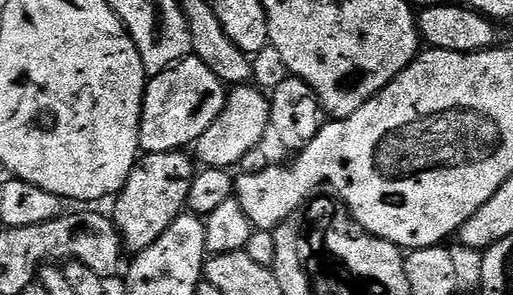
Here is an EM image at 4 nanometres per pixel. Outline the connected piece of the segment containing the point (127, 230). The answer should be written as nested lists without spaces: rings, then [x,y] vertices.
[[[184,150],[162,154],[150,152],[139,157],[126,186],[115,197],[116,209],[111,209],[110,212],[129,253],[135,254],[154,246],[154,242],[162,238],[166,230],[170,230],[173,222],[185,211],[190,182],[195,178],[197,171],[193,157]]]

